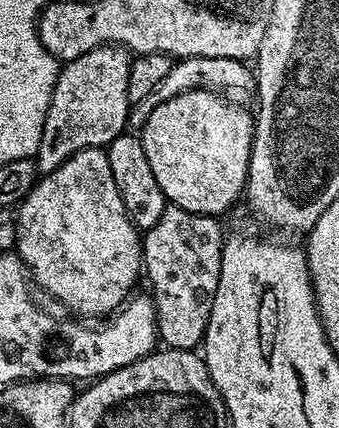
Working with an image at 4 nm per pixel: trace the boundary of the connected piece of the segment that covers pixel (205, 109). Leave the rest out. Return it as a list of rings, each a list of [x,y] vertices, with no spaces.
[[[197,88],[191,92],[180,94],[176,98],[168,98],[168,102],[160,102],[156,106],[156,110],[152,110],[152,114],[148,114],[145,124],[140,129],[142,145],[144,146],[144,154],[148,154],[148,163],[152,165],[152,174],[156,174],[156,182],[160,182],[160,190],[164,190],[167,201],[170,204],[180,206],[189,212],[196,214],[204,214],[215,218],[221,217],[221,212],[226,212],[233,206],[237,200],[245,193],[246,175],[250,169],[250,151],[252,150],[252,142],[254,141],[254,121],[255,117],[250,116],[238,104],[229,104],[225,95],[217,92],[209,92],[203,88]]]

